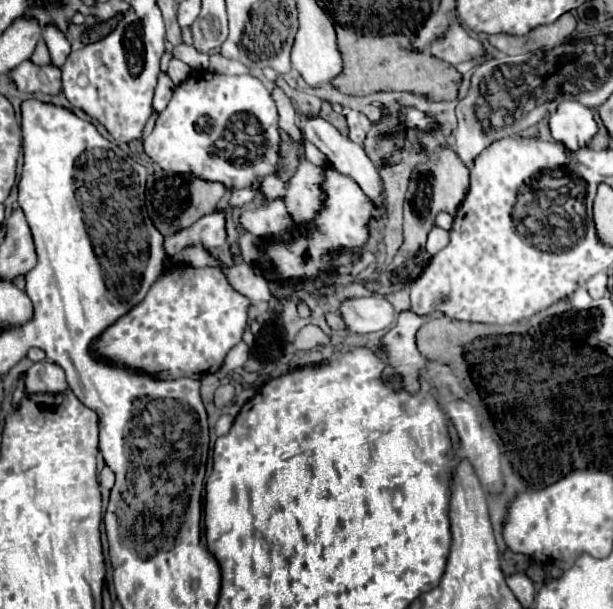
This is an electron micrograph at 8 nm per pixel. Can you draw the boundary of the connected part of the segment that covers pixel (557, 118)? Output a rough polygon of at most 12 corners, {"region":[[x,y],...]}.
{"region":[[561,103],[549,117],[553,139],[571,151],[597,133],[591,109]]}

